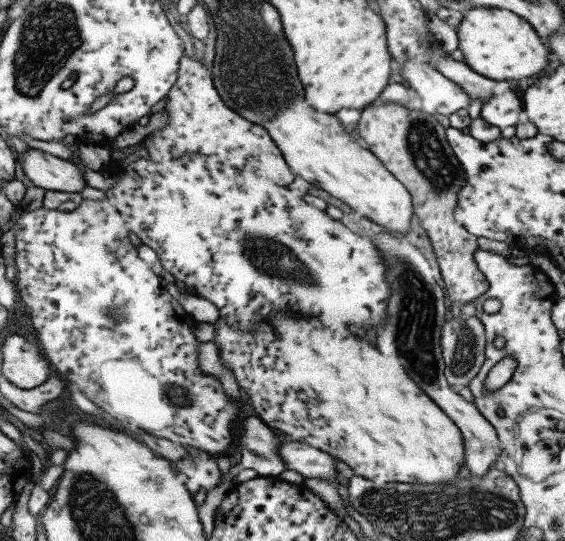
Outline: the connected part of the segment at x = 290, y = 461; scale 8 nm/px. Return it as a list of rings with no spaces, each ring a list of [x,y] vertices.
[[[289,438],[284,445],[280,445],[280,458],[287,469],[297,471],[304,478],[316,477],[316,479],[335,481],[338,475],[334,462],[337,459],[304,441],[294,441]]]

